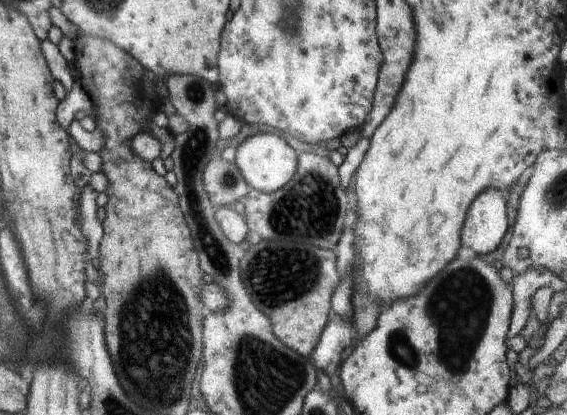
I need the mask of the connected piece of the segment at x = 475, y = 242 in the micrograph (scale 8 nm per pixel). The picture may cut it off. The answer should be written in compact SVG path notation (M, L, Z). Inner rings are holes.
M500 188L487 189L479 194L471 203L461 230L461 246L470 247L476 256L487 254L496 250L507 230L509 230L509 218L507 218L507 204Z

